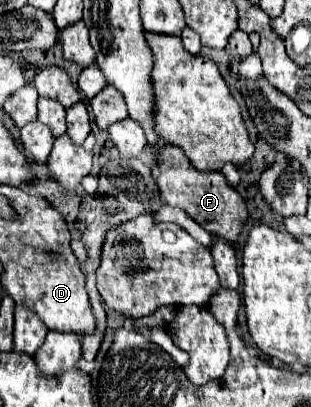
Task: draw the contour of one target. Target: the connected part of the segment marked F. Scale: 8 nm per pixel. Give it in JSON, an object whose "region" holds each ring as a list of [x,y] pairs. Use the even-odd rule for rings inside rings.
{"region":[[[166,145],[162,149],[162,163],[158,165],[156,183],[160,187],[162,199],[168,205],[184,209],[208,233],[220,235],[232,243],[238,239],[238,235],[248,219],[248,209],[246,209],[246,203],[240,197],[240,193],[228,185],[228,181],[224,179],[222,173],[218,173],[218,171],[202,173],[188,161],[188,157],[182,153],[180,147]]]}

